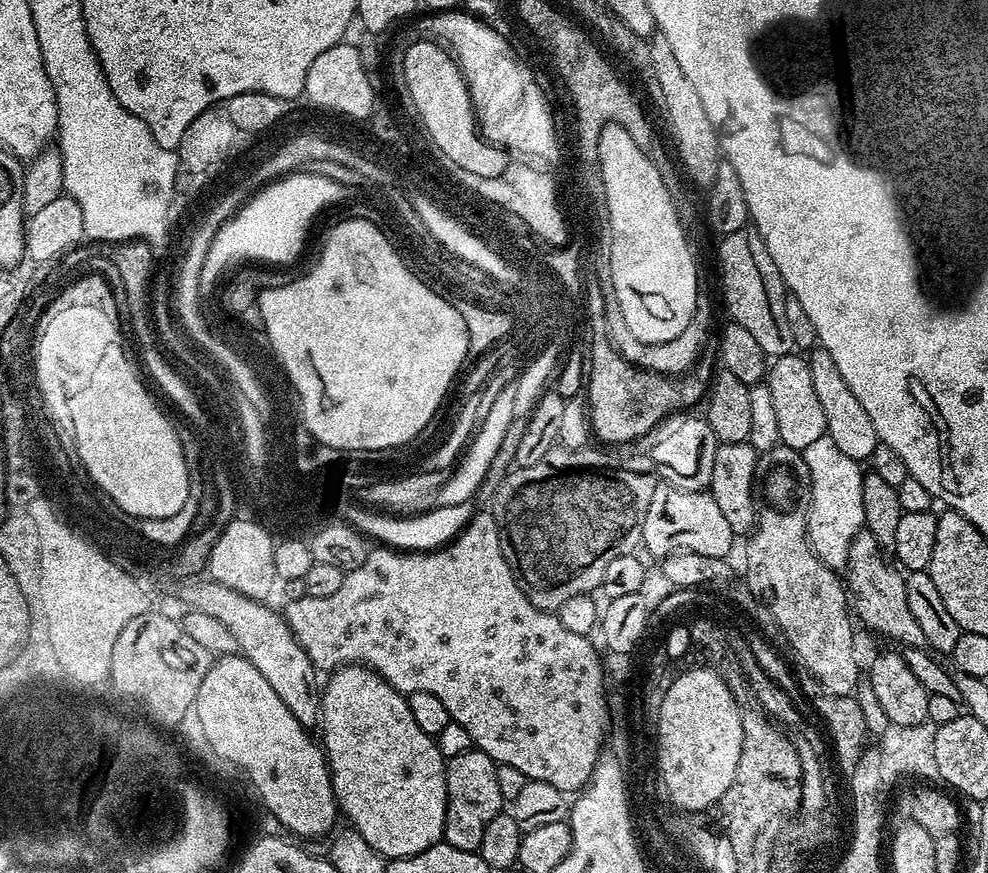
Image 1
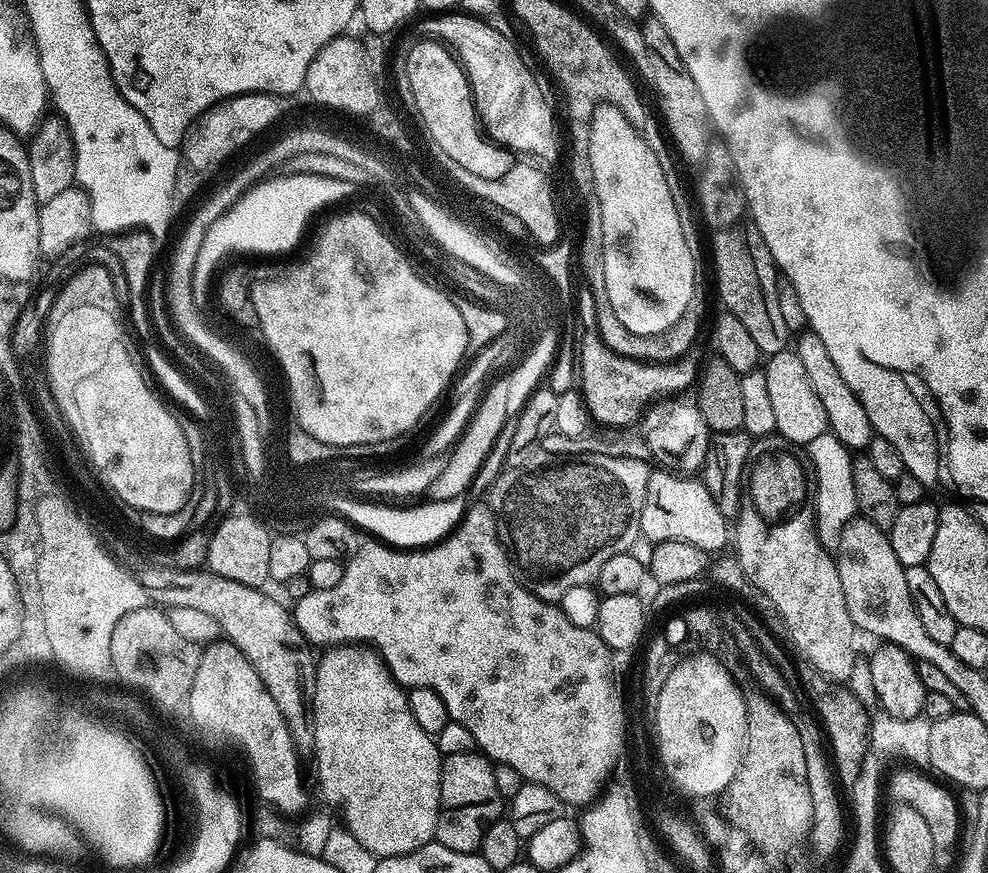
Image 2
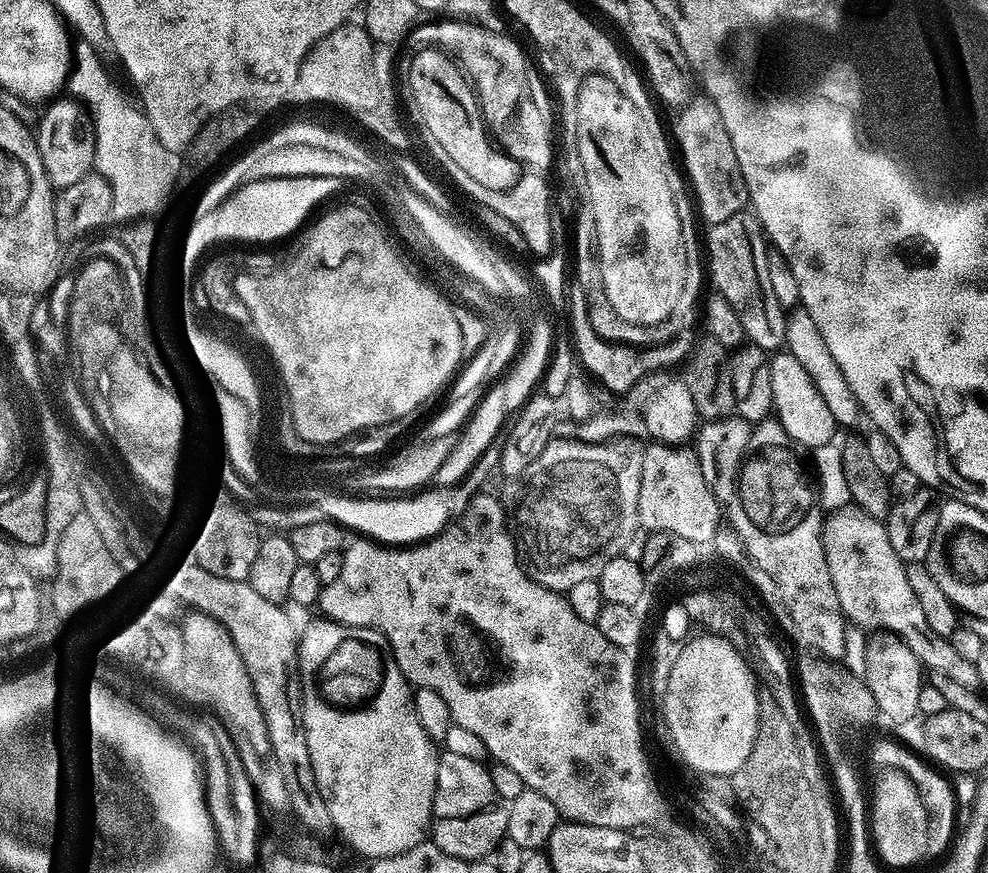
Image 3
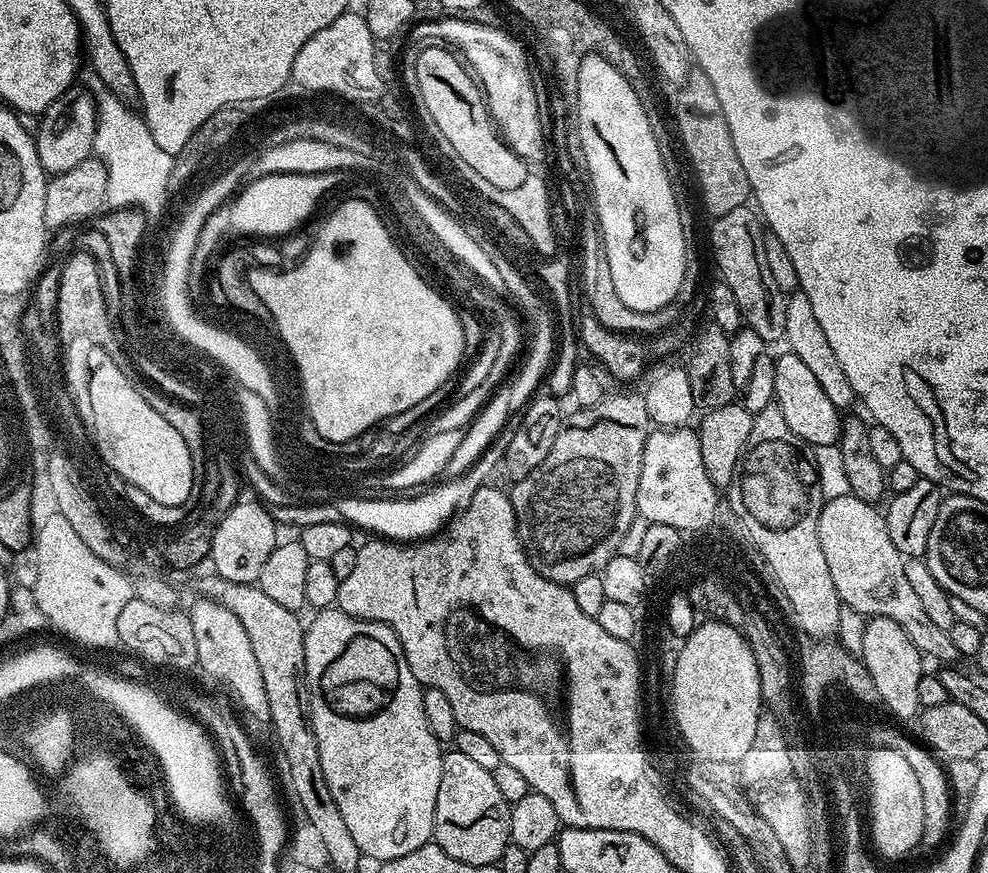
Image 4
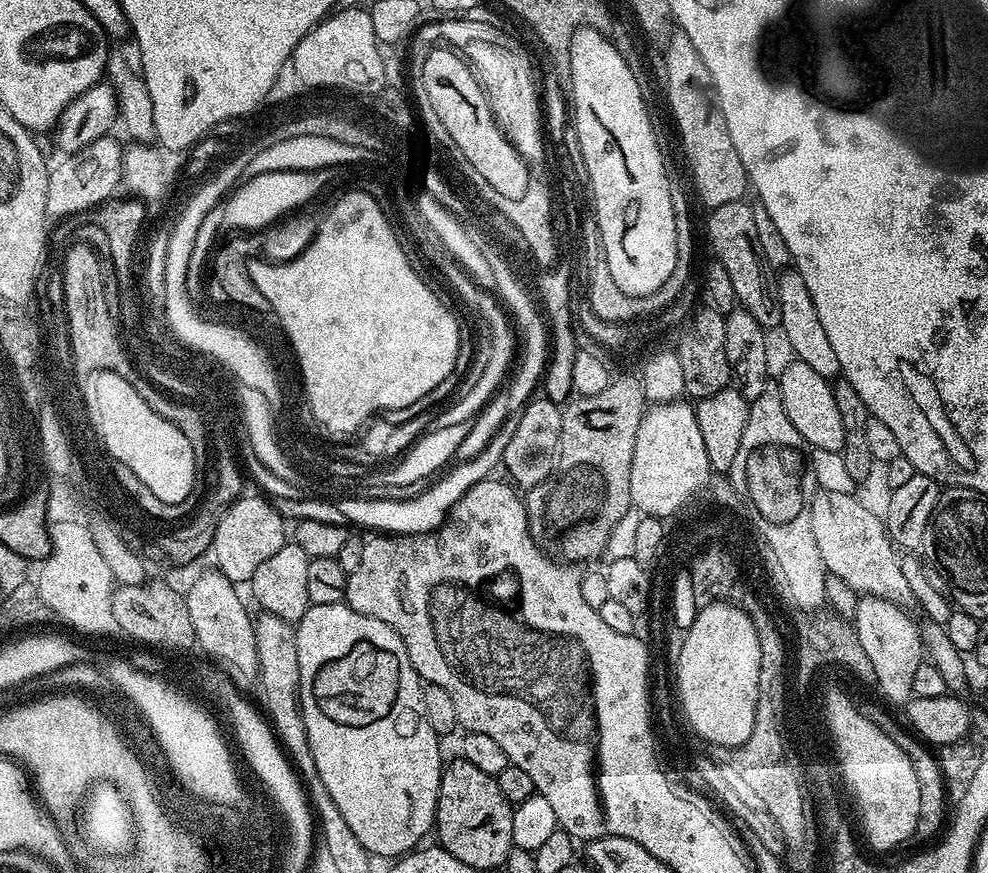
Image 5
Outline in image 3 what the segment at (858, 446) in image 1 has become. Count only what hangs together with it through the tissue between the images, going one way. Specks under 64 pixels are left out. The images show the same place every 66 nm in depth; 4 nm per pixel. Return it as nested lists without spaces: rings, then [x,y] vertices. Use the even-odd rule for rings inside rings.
[[[802,306],[791,311],[787,317],[784,348],[790,354],[794,354],[795,360],[806,369],[806,374],[810,374],[810,382],[814,382],[818,394],[822,394],[826,407],[830,409],[830,414],[834,414],[836,425],[841,429],[860,430],[856,428],[866,424],[864,408],[858,402],[858,398],[854,398],[854,390],[850,390],[846,382],[846,374],[842,374],[838,362],[834,362],[834,354],[830,354],[826,341],[822,338],[822,330],[818,330],[814,318],[810,318],[810,314]]]

